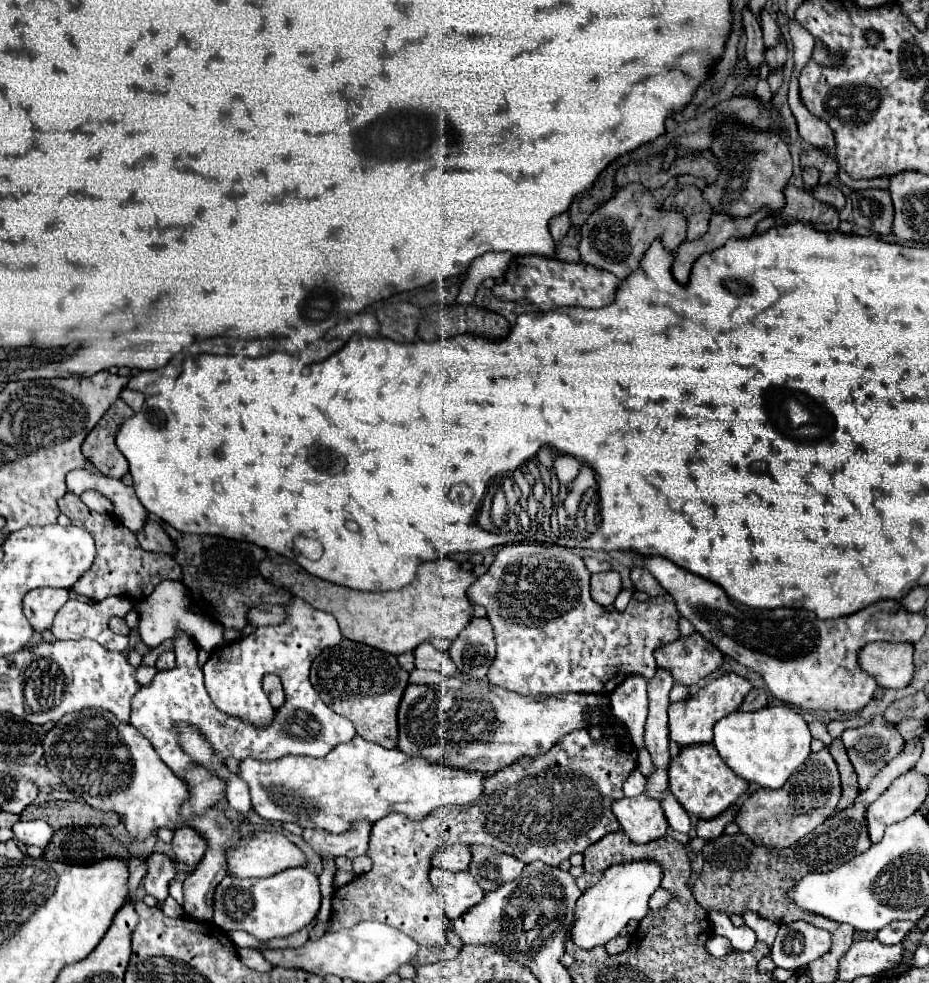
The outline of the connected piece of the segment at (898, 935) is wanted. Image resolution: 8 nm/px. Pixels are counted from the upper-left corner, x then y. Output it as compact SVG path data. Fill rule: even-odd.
M895 921L895 923L889 923L887 927L883 927L879 933L877 933L877 939L885 945L895 945L895 943L901 943L901 939L907 935L907 931L913 927L911 921Z

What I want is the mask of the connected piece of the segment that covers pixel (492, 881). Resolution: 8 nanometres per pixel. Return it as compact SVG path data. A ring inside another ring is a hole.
M473 845L471 853L473 861L469 873L475 877L475 881L483 891L495 891L501 887L501 883L517 879L525 867L525 863L519 861L517 857L497 853L497 849L493 847Z

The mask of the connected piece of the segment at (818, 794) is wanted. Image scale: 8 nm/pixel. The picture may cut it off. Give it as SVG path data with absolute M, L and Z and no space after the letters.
M821 749L819 753L811 753L807 757L807 763L803 763L803 767L799 767L799 771L787 779L785 787L757 789L753 795L749 795L739 807L735 823L743 835L747 833L747 837L753 839L753 843L763 847L791 847L791 843L797 843L803 835L811 833L817 825L833 815L839 795L841 783L837 765L829 751Z

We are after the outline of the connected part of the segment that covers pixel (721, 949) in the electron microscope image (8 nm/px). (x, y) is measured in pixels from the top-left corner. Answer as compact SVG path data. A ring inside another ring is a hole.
M711 935L705 943L705 949L711 957L725 957L729 951L731 951L731 943L727 937L721 937L721 935Z

